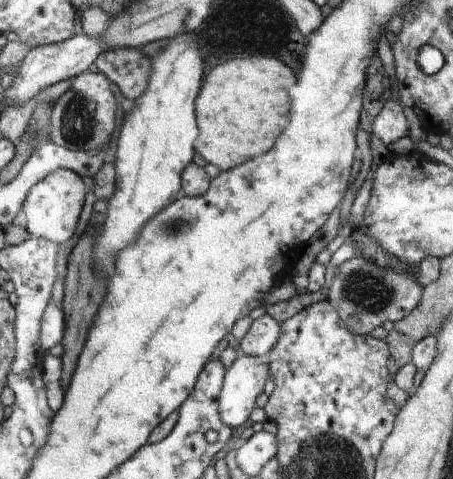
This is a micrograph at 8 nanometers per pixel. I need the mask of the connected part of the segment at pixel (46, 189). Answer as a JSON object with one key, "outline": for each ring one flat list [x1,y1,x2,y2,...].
{"outline":[[68,169,57,170,37,182,22,203,20,222,32,237,42,237,57,245,70,240,76,232,76,222,84,206,84,182,78,173]]}

